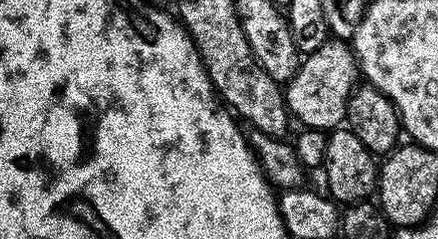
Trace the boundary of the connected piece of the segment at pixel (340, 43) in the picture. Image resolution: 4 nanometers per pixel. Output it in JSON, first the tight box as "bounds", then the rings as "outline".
{"bounds":[283,38,358,132],"outline":[[[329,38],[314,53],[304,55],[292,78],[283,88],[293,120],[301,119],[308,129],[327,132],[345,122],[348,105],[358,83],[358,64],[351,46],[343,38]]]}

